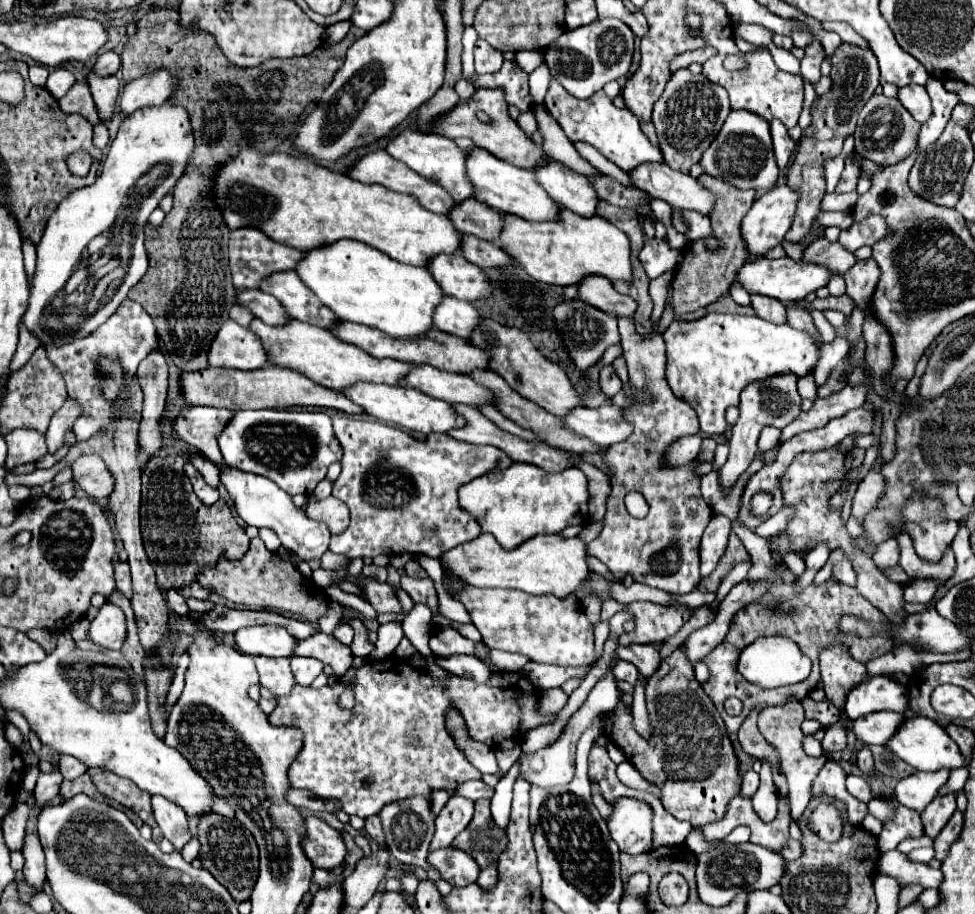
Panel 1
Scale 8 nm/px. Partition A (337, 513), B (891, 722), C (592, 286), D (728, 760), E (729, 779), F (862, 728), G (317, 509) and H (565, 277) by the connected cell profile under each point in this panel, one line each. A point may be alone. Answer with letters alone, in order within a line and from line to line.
A G
B F
C
D E
H

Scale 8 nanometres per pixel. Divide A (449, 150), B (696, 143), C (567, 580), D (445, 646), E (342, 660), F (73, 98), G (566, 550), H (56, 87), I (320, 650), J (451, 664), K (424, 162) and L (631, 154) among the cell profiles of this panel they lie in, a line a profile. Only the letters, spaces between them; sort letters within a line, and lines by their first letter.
A K
B
C G
D
E I
F
H
J
L

